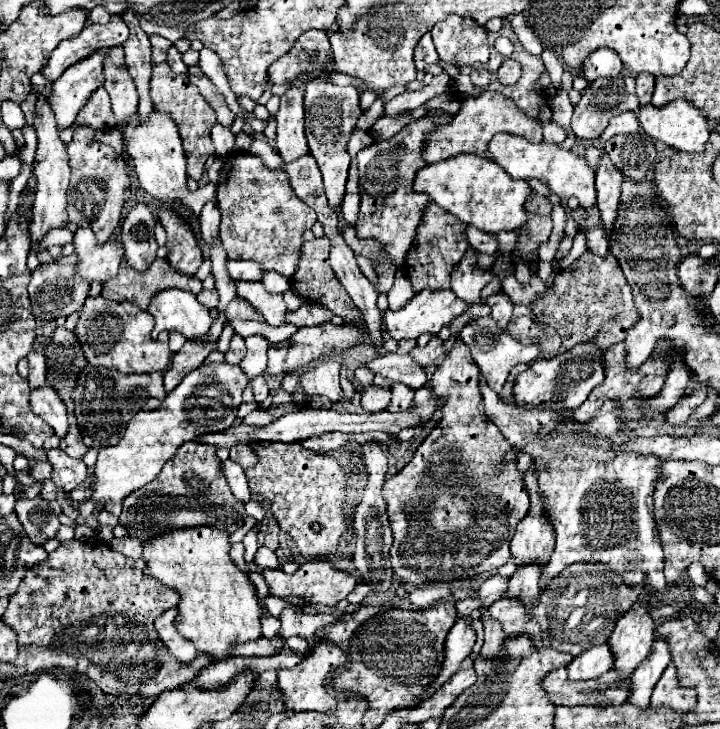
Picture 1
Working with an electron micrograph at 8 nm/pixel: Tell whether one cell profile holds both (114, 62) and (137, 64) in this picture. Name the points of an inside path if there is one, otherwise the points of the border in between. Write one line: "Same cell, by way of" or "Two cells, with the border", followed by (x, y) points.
Two cells, with the border (123, 45), (125, 63), (130, 76), (134, 79), (134, 84), (139, 94), (137, 113)

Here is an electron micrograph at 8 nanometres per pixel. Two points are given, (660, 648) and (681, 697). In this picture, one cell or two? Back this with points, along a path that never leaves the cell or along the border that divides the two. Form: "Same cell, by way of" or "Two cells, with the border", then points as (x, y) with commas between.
Two cells, with the border (650, 705), (652, 690), (671, 661)

